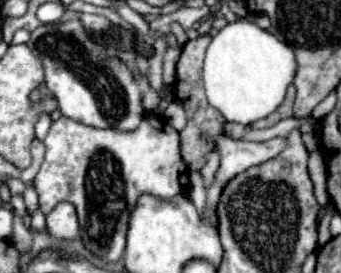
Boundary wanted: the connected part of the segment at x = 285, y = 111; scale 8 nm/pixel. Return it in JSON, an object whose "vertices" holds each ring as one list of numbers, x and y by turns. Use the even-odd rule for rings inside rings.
{"vertices":[[291,84,287,88,287,96,285,96,281,108,277,108,277,112,273,112,273,116,267,116,265,120,257,120,257,124,251,124,251,128,265,128,265,126,271,126,283,118,291,118,293,116,293,100,295,100,295,86]]}

